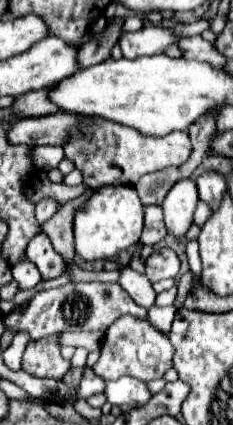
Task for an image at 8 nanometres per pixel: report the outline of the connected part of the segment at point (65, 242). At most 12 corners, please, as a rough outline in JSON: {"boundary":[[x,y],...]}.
{"boundary":[[92,188],[66,202],[42,230],[54,250],[74,260],[74,212],[92,196]]}

